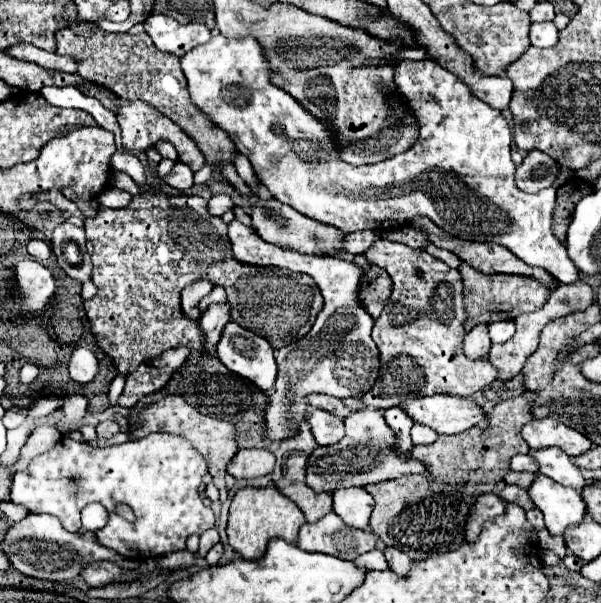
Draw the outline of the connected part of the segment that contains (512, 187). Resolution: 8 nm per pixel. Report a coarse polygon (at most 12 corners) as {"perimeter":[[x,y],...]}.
{"perimeter":[[253,36],[181,58],[279,202],[345,232],[429,216],[563,284],[555,190],[435,60],[393,66],[419,138],[351,166]]}

